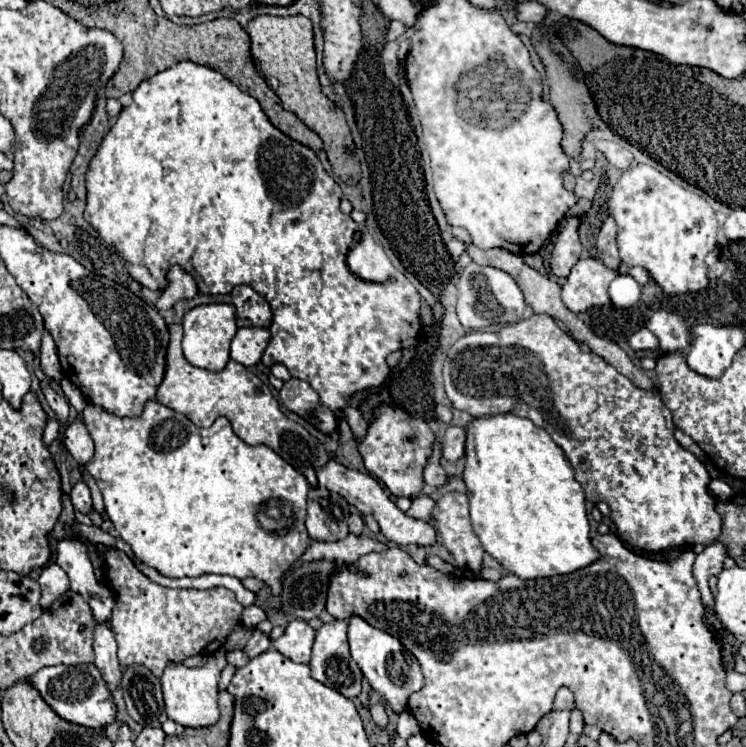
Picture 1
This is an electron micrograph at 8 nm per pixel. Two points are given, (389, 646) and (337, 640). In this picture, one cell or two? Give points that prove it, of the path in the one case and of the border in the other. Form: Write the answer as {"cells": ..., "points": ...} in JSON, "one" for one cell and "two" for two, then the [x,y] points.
{"cells":"two","points":[[348,621],[347,635],[350,652],[352,658],[356,661],[358,668],[360,668],[360,670],[362,671],[364,678]]}

